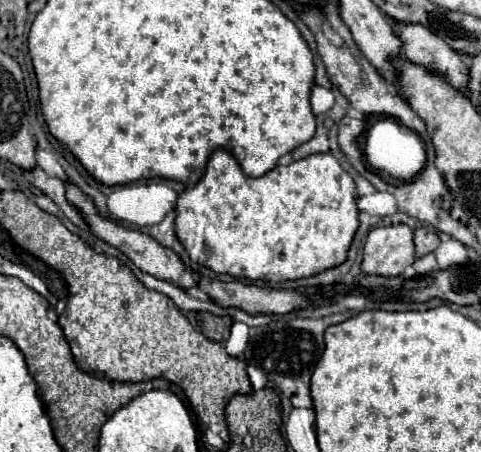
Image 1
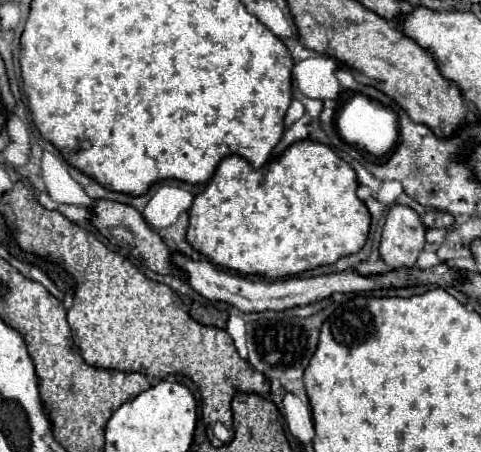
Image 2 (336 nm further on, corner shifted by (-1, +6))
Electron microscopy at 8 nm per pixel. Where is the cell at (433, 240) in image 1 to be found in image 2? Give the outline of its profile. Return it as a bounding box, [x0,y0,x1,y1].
[423,210,453,228]

